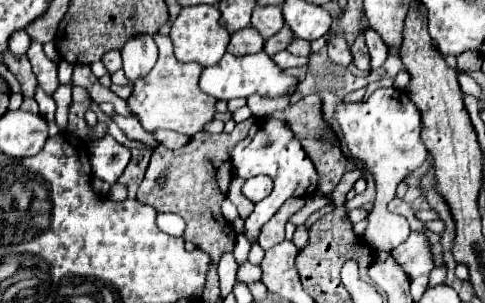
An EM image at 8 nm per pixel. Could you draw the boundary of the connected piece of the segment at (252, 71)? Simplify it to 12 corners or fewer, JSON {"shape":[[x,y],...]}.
{"shape":[[226,53],[200,89],[216,99],[294,95],[298,77],[270,55]]}

